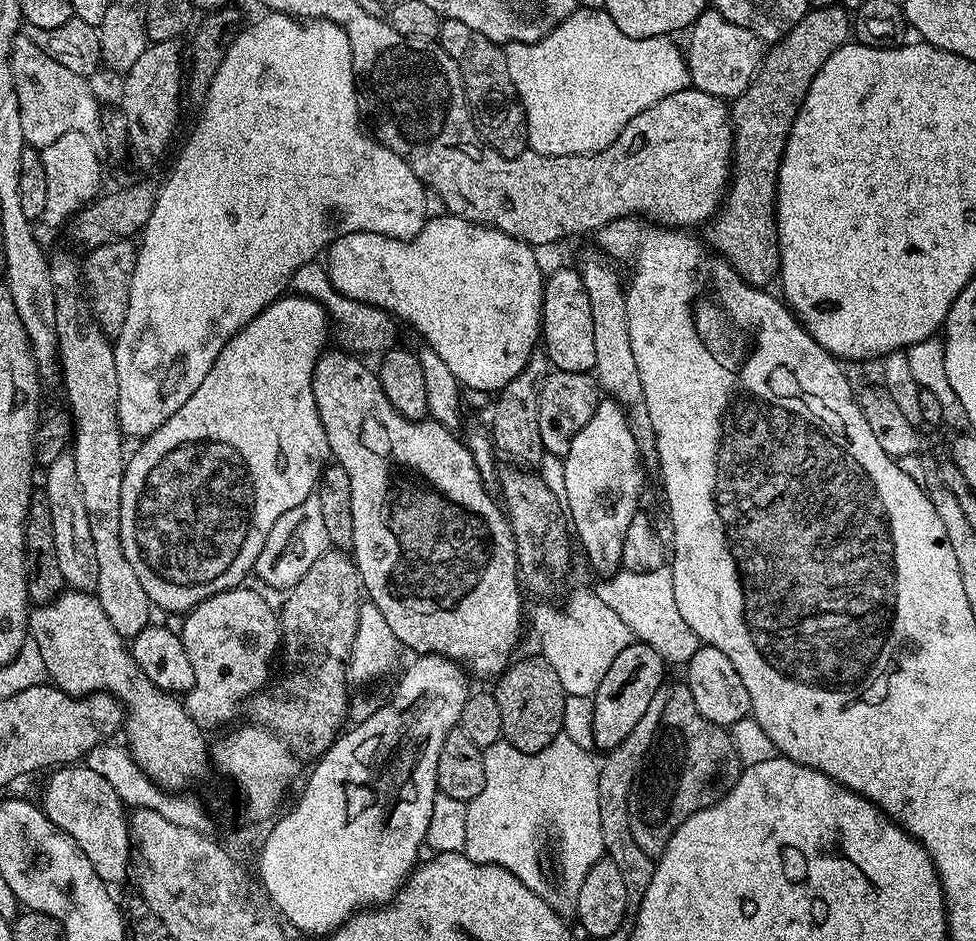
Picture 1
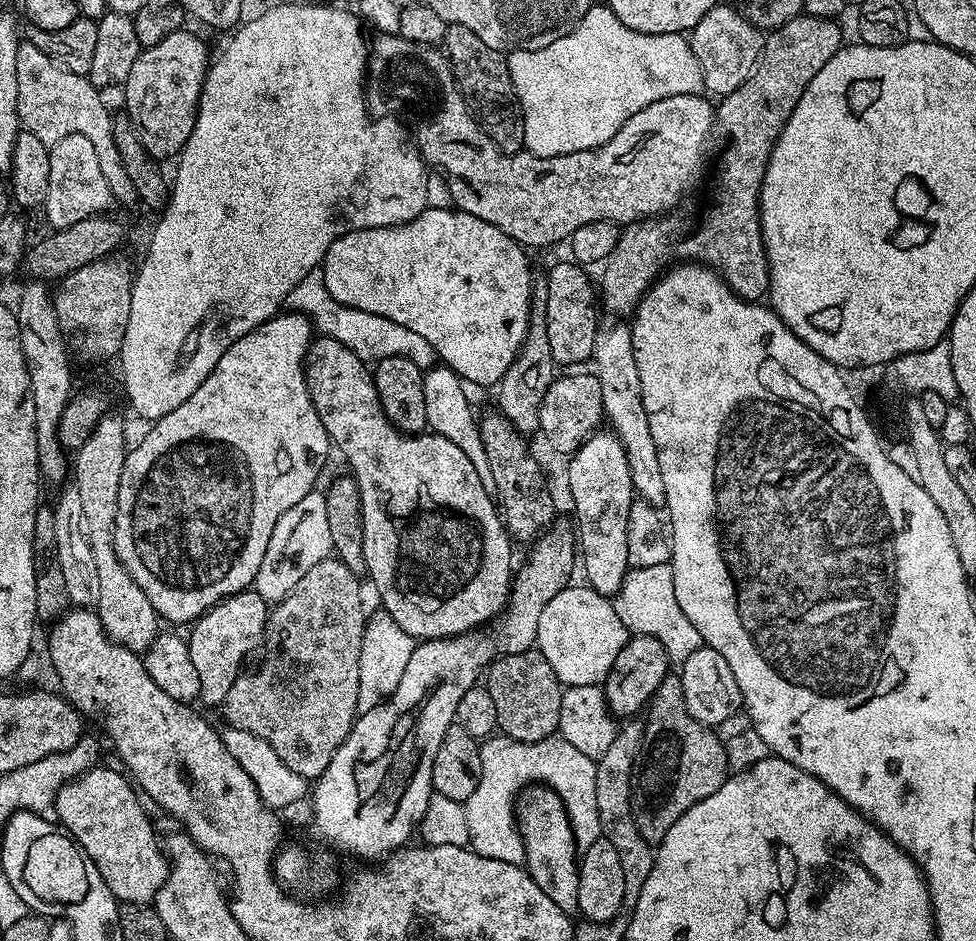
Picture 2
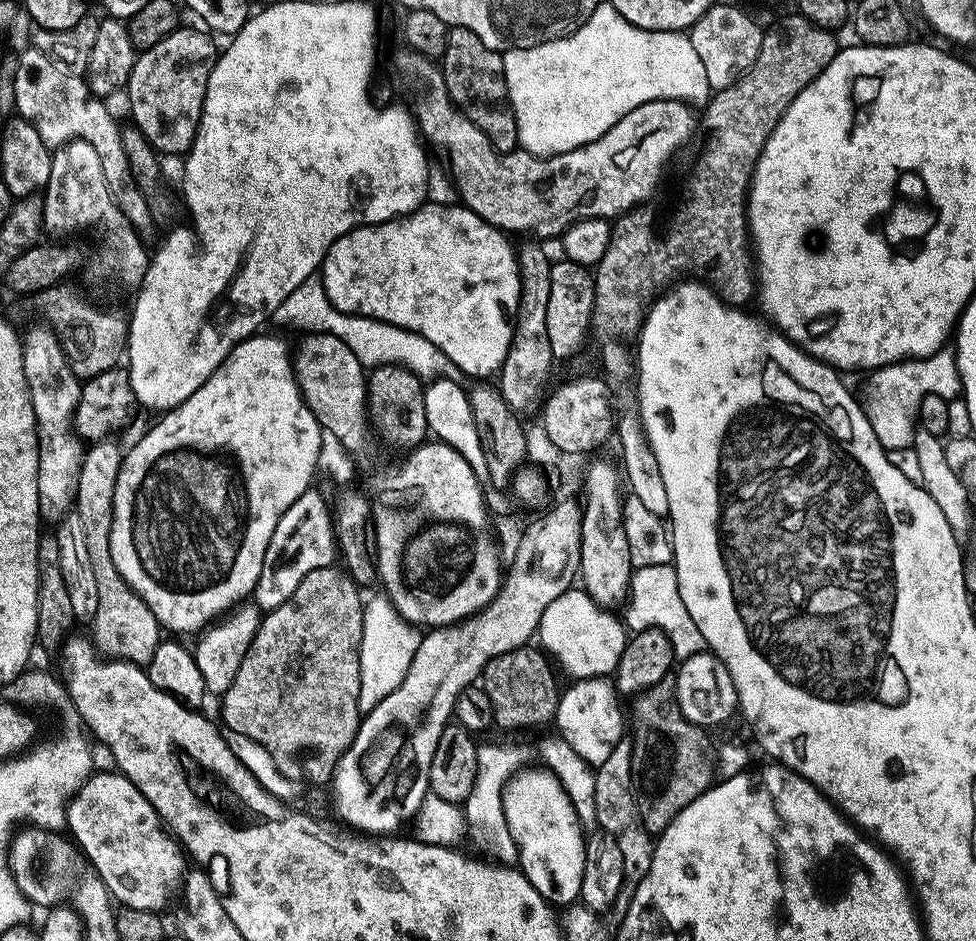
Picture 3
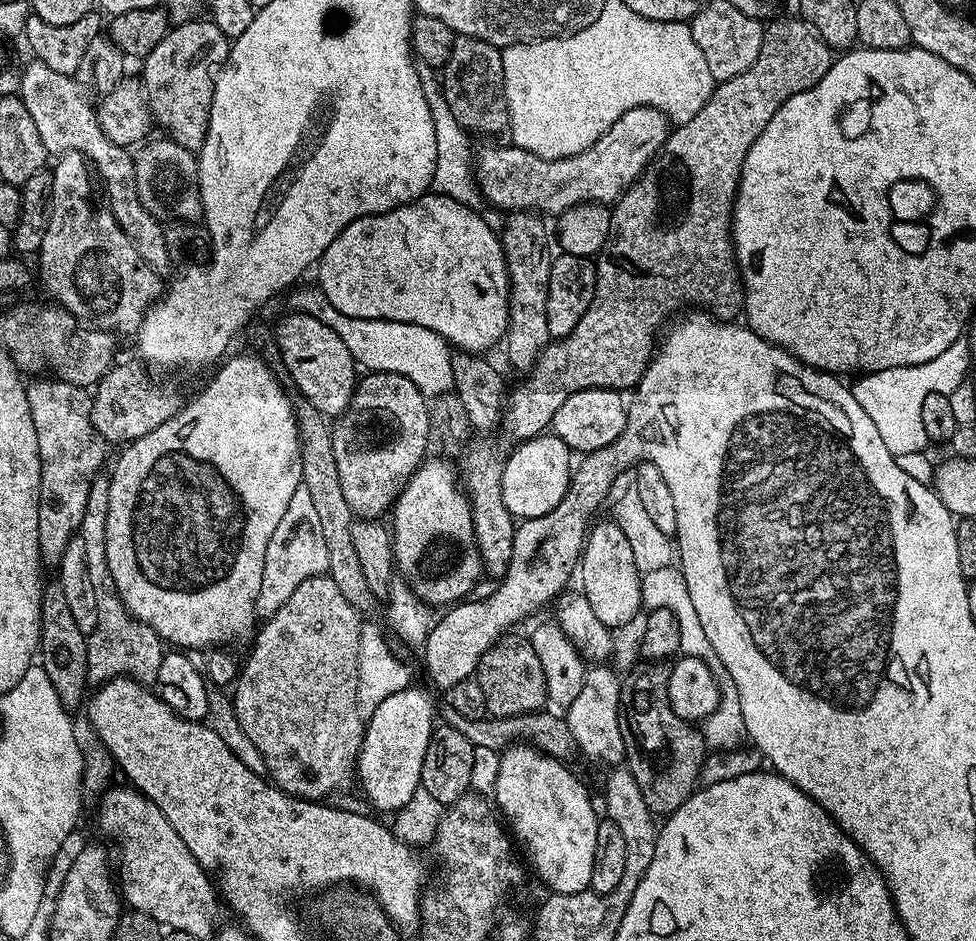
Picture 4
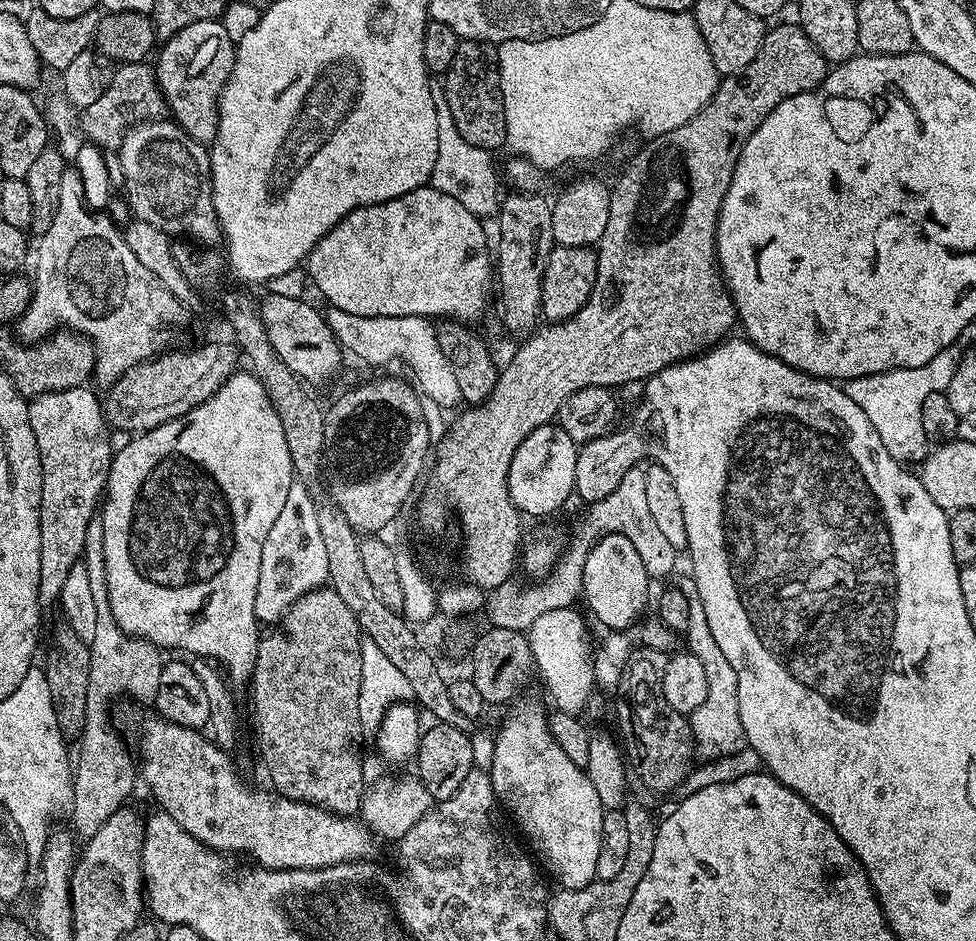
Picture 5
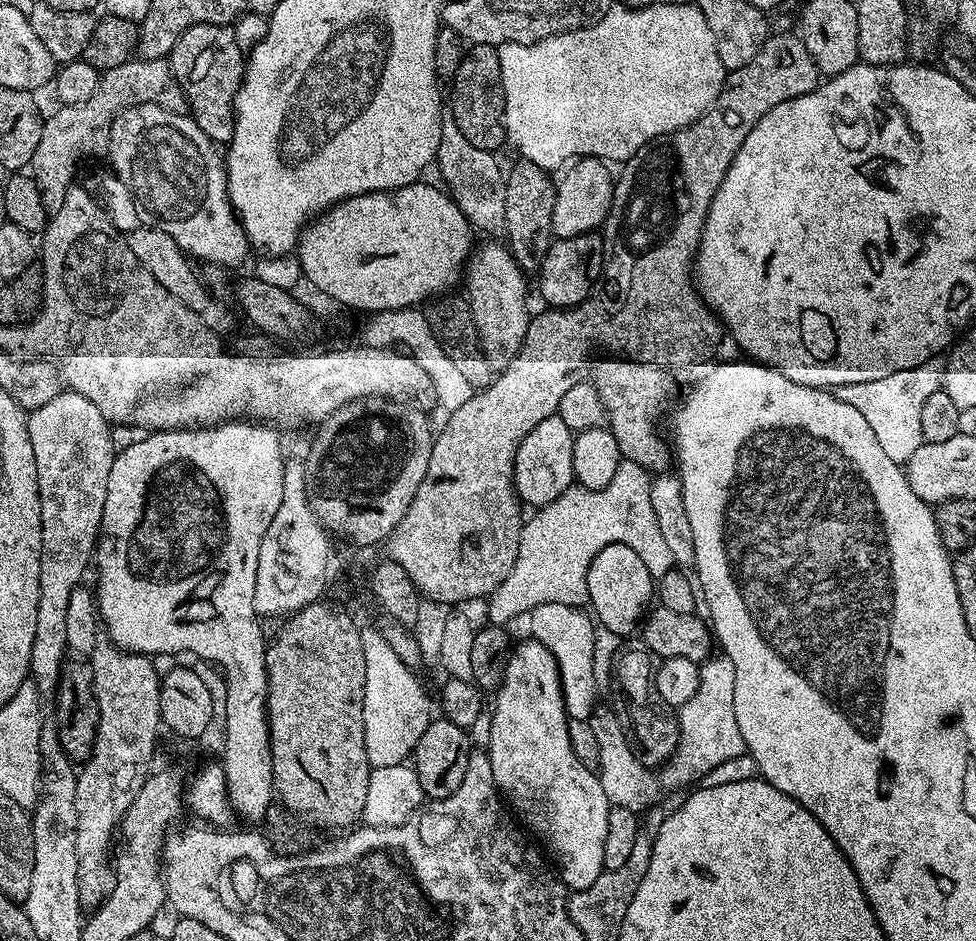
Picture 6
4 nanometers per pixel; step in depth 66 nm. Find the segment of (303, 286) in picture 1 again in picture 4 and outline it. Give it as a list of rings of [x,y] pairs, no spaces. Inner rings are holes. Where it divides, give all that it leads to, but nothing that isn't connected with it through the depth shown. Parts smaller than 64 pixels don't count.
[[[318,286],[304,288],[290,295],[289,307],[293,311],[310,314],[330,326],[355,358],[357,365],[371,372],[400,373],[419,388],[427,399],[439,398],[453,391],[452,352],[448,341],[424,326],[414,323],[390,322],[382,319],[350,318],[335,310]]]

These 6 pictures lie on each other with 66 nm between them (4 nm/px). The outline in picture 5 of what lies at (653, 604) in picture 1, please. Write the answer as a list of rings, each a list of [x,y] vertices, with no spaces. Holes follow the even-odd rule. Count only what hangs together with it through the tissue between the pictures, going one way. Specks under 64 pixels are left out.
[[[690,578],[678,584],[681,594],[688,603],[688,639],[687,647],[702,662],[702,670],[706,673],[706,699],[702,701],[704,708],[698,706],[698,710],[690,713],[692,736],[700,736],[696,743],[696,756],[700,757],[703,752],[708,752],[704,760],[722,758],[720,752],[738,754],[743,748],[740,746],[740,731],[742,730],[742,718],[738,718],[738,674],[734,674],[734,666],[726,659],[726,654],[720,656],[722,650],[718,650],[718,642],[712,644],[714,634],[710,634],[710,622],[706,622],[706,610],[702,610],[702,598],[698,598],[696,583]]]

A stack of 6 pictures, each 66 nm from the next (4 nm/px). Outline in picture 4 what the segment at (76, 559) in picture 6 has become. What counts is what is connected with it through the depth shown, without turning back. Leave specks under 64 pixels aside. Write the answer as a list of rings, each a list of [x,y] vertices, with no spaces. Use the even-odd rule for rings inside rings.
[[[36,378],[33,384],[27,385],[28,401],[30,402],[30,418],[34,418],[34,434],[38,434],[38,454],[40,455],[40,497],[38,498],[38,546],[40,547],[40,559],[45,565],[59,565],[62,554],[66,550],[66,546],[72,541],[72,537],[80,531],[80,523],[82,522],[82,514],[86,512],[86,498],[90,496],[90,486],[97,476],[101,475],[104,459],[108,456],[109,445],[100,436],[98,430],[91,422],[91,399],[89,393],[83,388],[74,386],[65,380],[55,378],[47,378],[48,380],[40,380],[44,378]]]

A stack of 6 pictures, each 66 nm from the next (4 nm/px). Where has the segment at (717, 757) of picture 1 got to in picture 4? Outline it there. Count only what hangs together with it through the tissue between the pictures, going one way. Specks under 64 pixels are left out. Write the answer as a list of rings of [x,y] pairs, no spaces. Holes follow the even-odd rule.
[[[660,662],[626,680],[626,690],[620,694],[620,715],[626,767],[634,774],[649,810],[668,818],[697,791],[706,755],[703,731],[674,714],[668,697],[668,668]]]

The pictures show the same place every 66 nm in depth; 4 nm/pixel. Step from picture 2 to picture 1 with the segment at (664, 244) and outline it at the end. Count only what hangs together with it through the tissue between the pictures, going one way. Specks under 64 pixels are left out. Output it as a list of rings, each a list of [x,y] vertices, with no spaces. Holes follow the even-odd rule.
[[[831,6],[829,8],[813,8],[805,11],[801,15],[800,21],[797,24],[791,25],[787,29],[789,32],[777,42],[773,48],[769,47],[764,53],[764,60],[760,64],[760,70],[756,74],[755,80],[752,81],[747,90],[745,90],[740,96],[735,97],[730,104],[730,115],[732,117],[732,126],[734,129],[734,177],[730,182],[730,189],[726,198],[726,205],[718,212],[715,218],[707,225],[708,236],[706,240],[709,245],[715,251],[719,252],[721,256],[727,260],[728,265],[734,269],[736,273],[742,277],[747,284],[752,284],[756,288],[767,289],[768,283],[775,281],[780,275],[780,243],[778,242],[778,230],[776,229],[776,183],[779,180],[778,170],[780,169],[780,163],[784,157],[784,151],[786,150],[786,142],[788,141],[788,135],[792,132],[792,127],[796,121],[796,116],[800,113],[800,107],[802,102],[806,98],[806,94],[810,90],[812,85],[812,79],[818,74],[818,70],[822,70],[822,66],[830,58],[830,54],[837,52],[844,44],[849,43],[850,40],[850,12],[849,9],[843,6]]]

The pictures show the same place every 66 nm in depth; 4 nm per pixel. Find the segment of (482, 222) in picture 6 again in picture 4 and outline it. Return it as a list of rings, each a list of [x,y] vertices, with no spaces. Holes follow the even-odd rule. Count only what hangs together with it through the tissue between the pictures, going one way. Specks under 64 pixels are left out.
[[[417,63],[416,73],[422,85],[423,97],[426,98],[427,104],[430,106],[430,114],[434,120],[437,153],[435,154],[431,191],[435,195],[454,198],[455,201],[462,202],[469,208],[477,209],[482,202],[482,197],[479,184],[475,178],[474,154],[468,144],[468,140],[470,141],[469,135],[450,111],[439,71],[425,64]]]

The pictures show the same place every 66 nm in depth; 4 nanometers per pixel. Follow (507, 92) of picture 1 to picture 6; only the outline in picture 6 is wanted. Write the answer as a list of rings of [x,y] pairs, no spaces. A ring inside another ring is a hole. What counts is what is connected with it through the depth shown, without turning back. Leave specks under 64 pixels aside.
[[[474,44],[465,51],[462,62],[458,70],[450,81],[452,93],[447,93],[446,100],[450,105],[450,111],[457,122],[458,128],[462,130],[463,137],[471,146],[476,146],[478,150],[484,150],[491,153],[499,153],[500,147],[505,147],[508,139],[508,131],[504,125],[504,87],[502,86],[502,74],[500,73],[500,59],[496,53],[496,48],[491,44]]]

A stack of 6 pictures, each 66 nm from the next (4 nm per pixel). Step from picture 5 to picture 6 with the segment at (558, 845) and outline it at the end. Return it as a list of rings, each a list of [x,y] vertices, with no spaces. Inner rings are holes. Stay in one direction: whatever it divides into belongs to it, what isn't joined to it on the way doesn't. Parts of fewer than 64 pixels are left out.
[[[525,638],[517,648],[515,645],[509,651],[504,676],[494,696],[496,713],[490,716],[492,725],[486,751],[490,766],[494,766],[497,789],[510,805],[511,811],[522,821],[523,827],[537,841],[545,840],[548,843],[547,851],[550,856],[552,851],[560,867],[558,875],[565,888],[572,892],[584,891],[588,886],[594,886],[594,882],[598,882],[605,872],[601,860],[601,841],[606,838],[610,805],[606,794],[600,790],[599,775],[593,769],[582,766],[582,762],[578,762],[578,754],[574,754],[574,746],[570,746],[568,711],[564,709],[564,695],[554,654],[550,654],[542,642]]]

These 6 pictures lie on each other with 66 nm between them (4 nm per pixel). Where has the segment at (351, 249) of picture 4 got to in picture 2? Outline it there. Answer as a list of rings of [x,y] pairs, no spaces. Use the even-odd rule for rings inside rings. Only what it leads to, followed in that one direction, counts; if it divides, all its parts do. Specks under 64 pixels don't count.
[[[455,206],[451,208],[425,207],[424,212],[418,214],[418,218],[405,224],[347,232],[345,236],[338,238],[330,246],[328,253],[324,255],[322,271],[326,289],[342,306],[352,307],[354,310],[365,311],[368,314],[380,315],[382,318],[389,319],[390,322],[414,330],[419,337],[426,338],[427,342],[430,342],[437,357],[447,367],[459,374],[461,380],[469,385],[492,384],[492,386],[496,386],[506,374],[506,370],[510,370],[510,366],[516,361],[530,323],[534,273],[532,273],[531,266],[528,265],[527,255],[529,256],[529,253],[517,240],[512,240],[502,230],[498,230],[498,226],[490,226],[490,222],[482,222],[482,218],[474,218],[474,214],[466,214]]]

